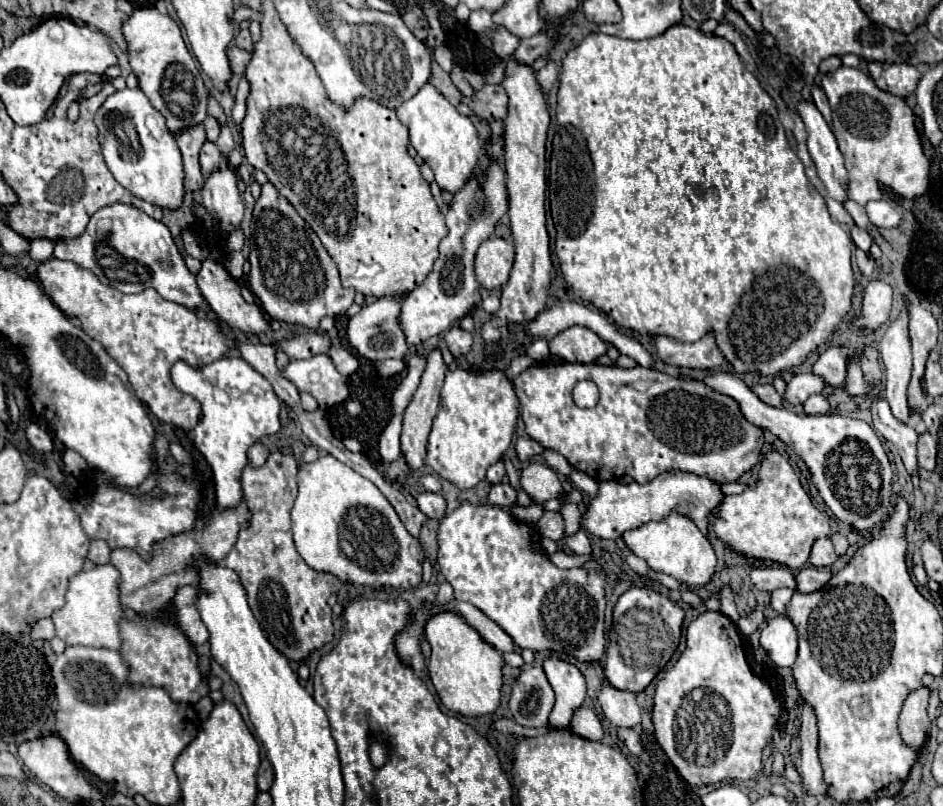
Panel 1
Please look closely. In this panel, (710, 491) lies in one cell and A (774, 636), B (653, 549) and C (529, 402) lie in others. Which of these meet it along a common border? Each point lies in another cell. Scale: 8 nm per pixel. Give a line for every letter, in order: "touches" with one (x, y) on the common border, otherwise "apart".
A: apart
B: touches (664, 517)
C: touches (677, 470)

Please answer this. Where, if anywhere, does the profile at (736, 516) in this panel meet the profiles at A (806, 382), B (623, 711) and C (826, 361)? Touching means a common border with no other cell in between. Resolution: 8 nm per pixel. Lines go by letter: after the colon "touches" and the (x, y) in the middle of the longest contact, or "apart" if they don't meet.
A: apart
B: apart
C: apart

